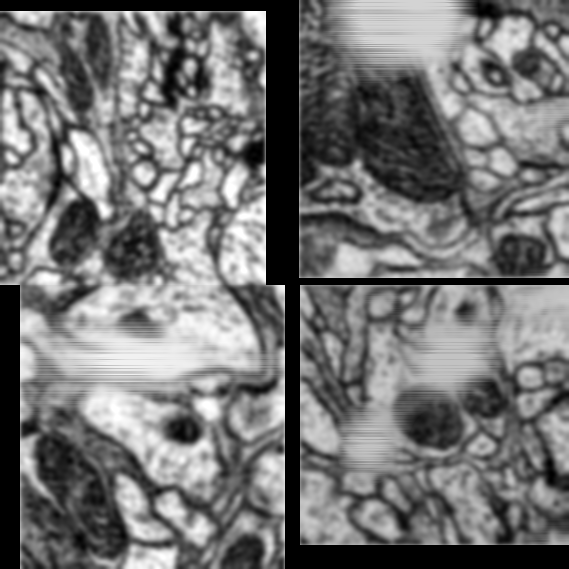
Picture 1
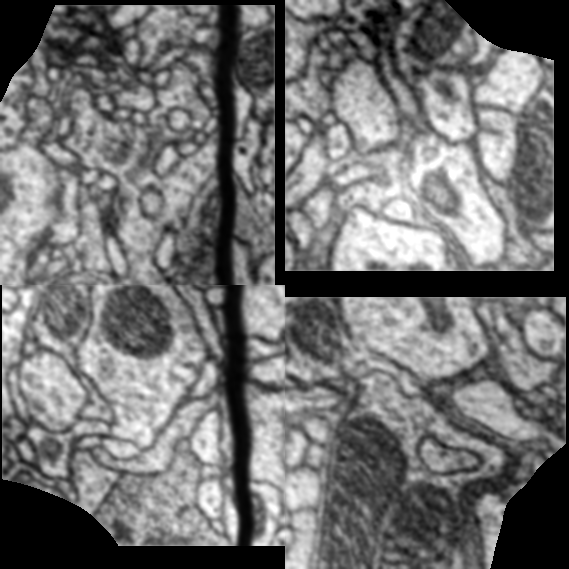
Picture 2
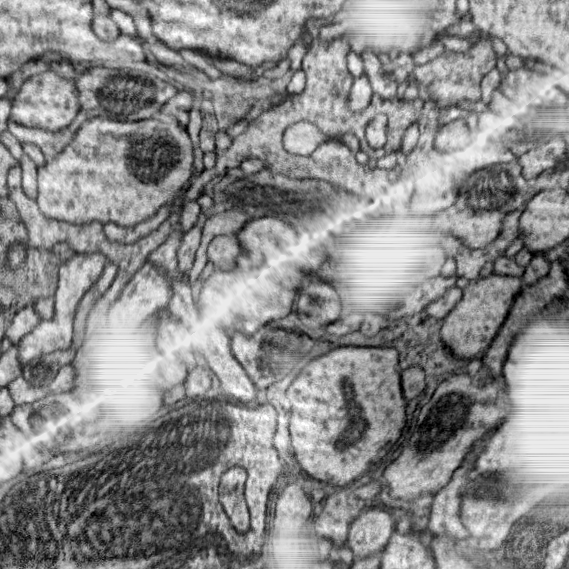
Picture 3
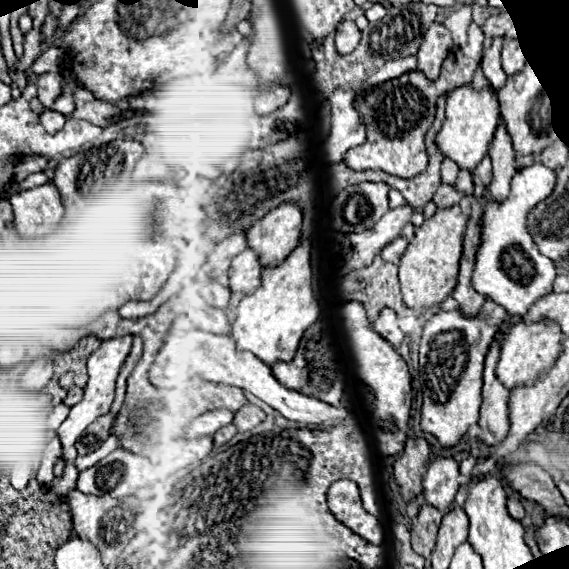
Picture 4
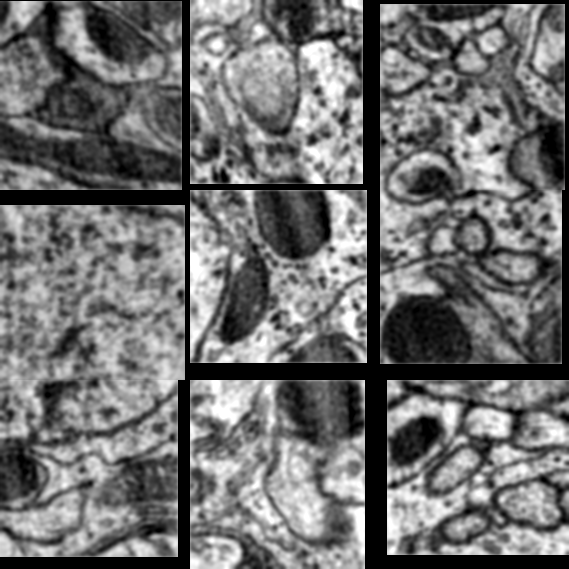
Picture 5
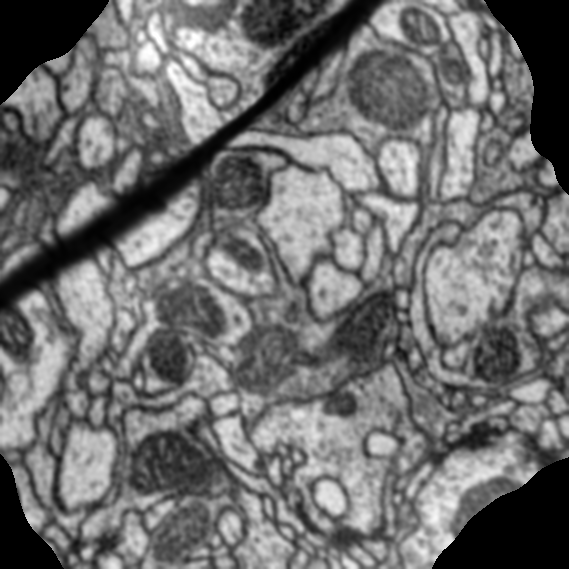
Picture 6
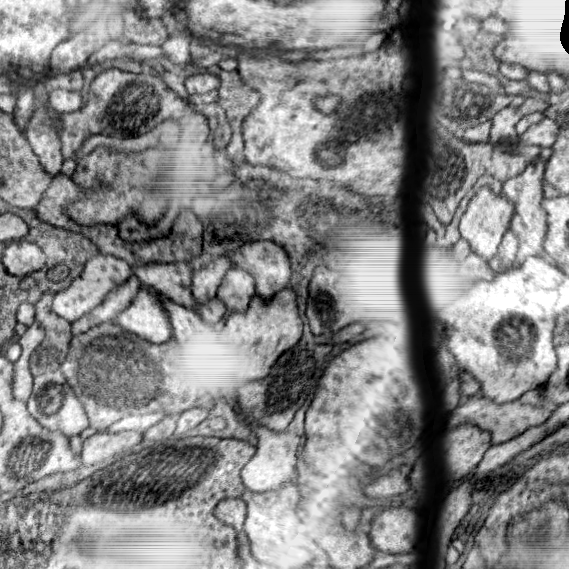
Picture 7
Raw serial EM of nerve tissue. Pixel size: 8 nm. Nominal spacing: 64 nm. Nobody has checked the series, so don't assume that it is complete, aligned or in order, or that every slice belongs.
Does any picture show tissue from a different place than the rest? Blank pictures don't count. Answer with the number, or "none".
5

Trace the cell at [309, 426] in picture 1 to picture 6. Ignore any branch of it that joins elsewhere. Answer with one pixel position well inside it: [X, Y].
[397, 165]

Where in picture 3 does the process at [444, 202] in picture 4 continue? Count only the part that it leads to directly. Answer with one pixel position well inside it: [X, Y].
[508, 267]

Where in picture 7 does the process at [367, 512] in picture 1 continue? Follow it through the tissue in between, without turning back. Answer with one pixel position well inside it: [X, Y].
[269, 262]

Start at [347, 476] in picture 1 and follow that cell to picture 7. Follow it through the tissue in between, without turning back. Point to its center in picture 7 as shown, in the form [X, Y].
[237, 292]

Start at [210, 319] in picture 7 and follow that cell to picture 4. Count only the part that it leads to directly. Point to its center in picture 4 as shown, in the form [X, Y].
[216, 295]

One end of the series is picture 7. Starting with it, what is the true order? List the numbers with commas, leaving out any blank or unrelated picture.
7, 6, 4, 3, 2, 1

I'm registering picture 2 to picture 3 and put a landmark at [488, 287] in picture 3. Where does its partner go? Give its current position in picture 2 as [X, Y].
[347, 94]

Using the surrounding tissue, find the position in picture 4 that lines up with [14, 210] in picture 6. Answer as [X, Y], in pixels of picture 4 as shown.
[523, 428]

